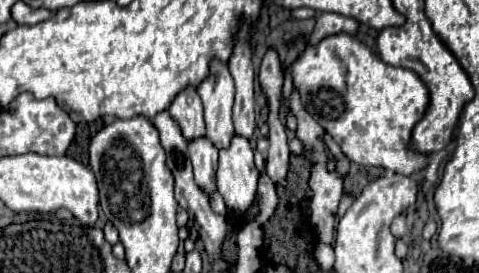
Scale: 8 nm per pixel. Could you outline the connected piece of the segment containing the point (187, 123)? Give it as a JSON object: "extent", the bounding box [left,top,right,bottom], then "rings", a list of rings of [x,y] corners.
{"extent":[169,88,205,140],"rings":[[[185,88],[185,92],[179,92],[169,106],[169,112],[181,126],[181,132],[187,140],[205,134],[203,104],[197,96],[197,88]]]}

